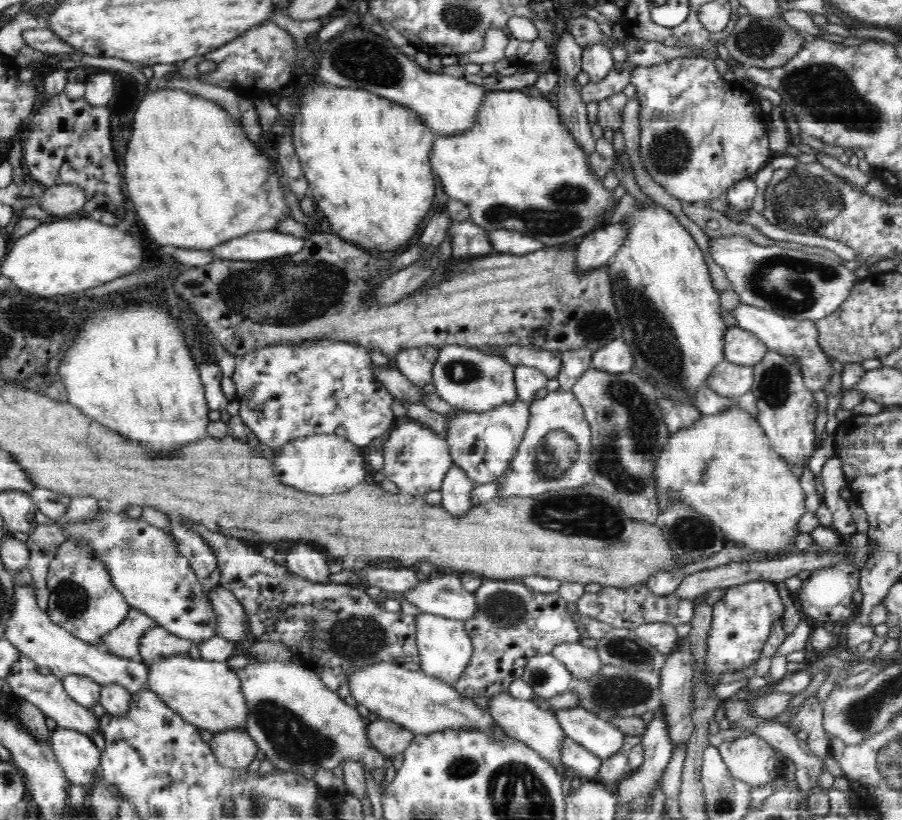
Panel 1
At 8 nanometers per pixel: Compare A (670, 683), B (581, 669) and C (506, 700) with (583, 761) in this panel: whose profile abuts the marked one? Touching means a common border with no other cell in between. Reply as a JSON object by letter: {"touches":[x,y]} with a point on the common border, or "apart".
{"A":"apart","B":"apart","C":{"touches":[559,749]}}

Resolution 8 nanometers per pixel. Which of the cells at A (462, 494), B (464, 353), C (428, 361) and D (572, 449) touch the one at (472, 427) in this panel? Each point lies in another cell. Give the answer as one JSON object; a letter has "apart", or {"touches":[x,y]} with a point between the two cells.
{"A":{"touches":[465,472]},"B":{"touches":[484,411]},"C":"apart","D":{"touches":[519,444]}}

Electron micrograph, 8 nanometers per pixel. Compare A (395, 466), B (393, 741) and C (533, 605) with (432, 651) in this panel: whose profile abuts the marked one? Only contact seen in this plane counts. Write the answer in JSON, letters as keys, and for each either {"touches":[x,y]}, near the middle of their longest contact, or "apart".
{"A":"apart","B":"apart","C":{"touches":[470,656]}}

